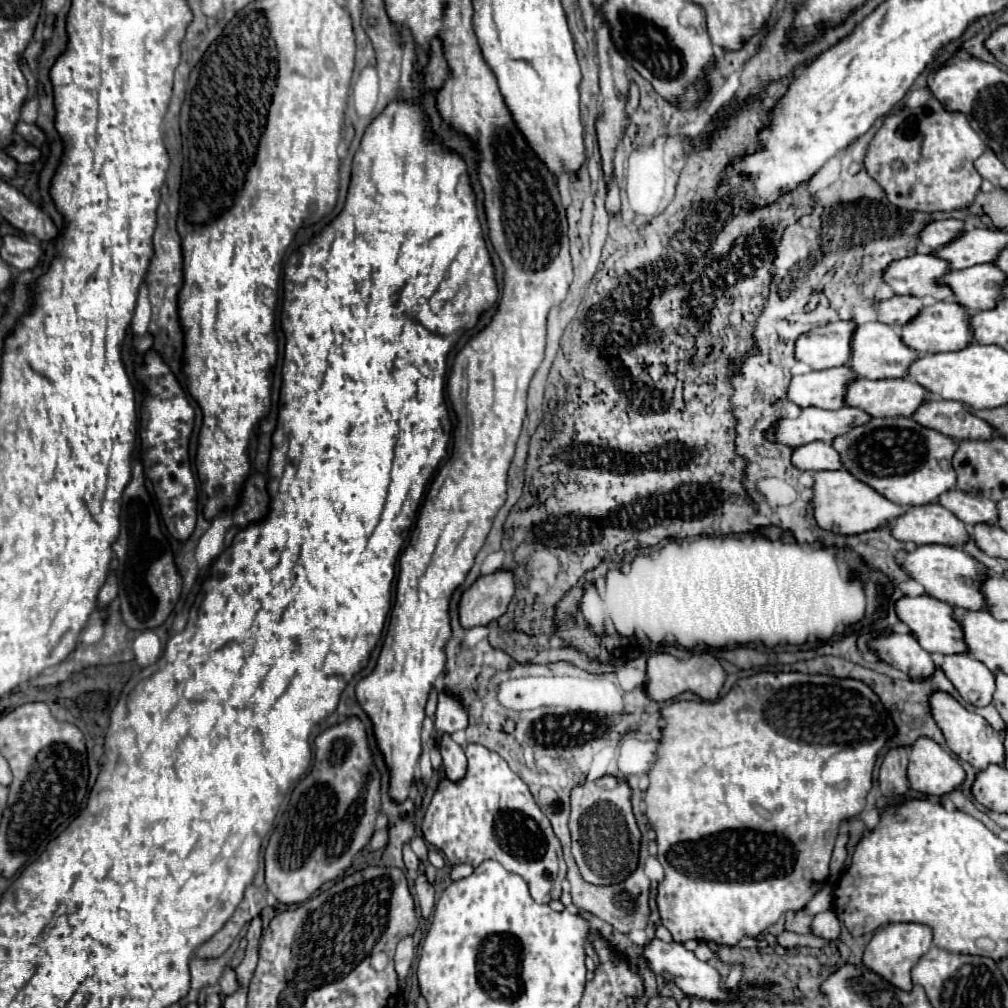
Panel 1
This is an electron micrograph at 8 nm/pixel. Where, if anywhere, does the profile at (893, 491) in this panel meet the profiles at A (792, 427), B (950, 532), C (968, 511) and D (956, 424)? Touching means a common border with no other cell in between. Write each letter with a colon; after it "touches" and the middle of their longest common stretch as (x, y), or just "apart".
A: touches (850, 429)
B: touches (921, 504)
C: touches (945, 491)
D: touches (933, 429)

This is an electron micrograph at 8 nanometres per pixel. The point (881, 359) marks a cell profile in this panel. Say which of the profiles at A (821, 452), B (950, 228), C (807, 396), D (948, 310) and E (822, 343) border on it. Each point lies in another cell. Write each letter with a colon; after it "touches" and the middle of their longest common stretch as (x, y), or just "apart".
A: apart
B: apart
C: touches (851, 369)
D: touches (907, 344)
E: touches (850, 344)

